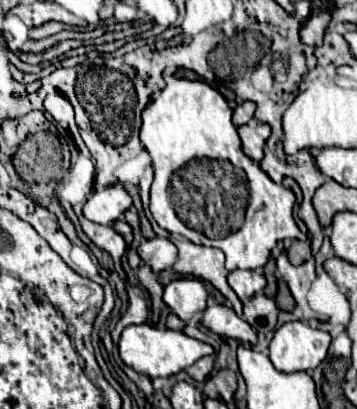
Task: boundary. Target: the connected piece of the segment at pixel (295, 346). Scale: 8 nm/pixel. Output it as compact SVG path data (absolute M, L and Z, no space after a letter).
M286 322L274 332L270 342L270 362L280 372L314 370L328 352L330 334L314 330L304 322Z

